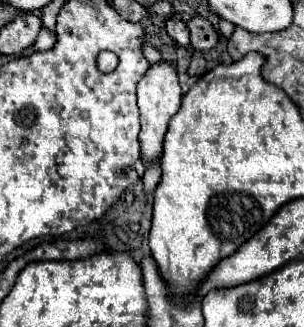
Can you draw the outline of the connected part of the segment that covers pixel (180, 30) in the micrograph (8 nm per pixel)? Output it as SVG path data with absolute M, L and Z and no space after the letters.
M166 19L166 33L170 35L170 39L174 39L178 45L182 47L188 47L190 45L190 33L188 33L188 27L180 21L180 19Z

